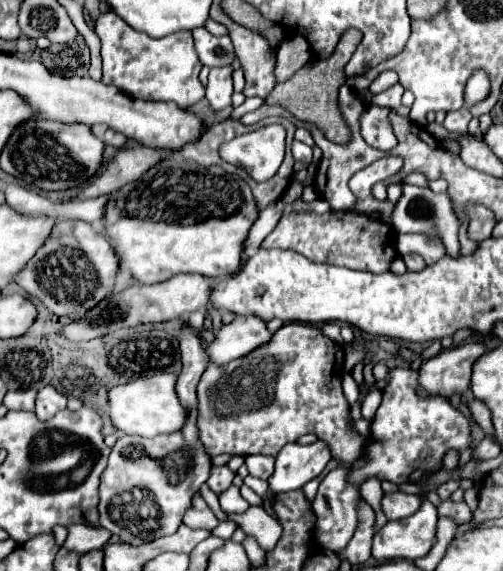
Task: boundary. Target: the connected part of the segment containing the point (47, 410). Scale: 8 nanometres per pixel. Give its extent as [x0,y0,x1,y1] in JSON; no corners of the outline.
[36,386,66,420]

